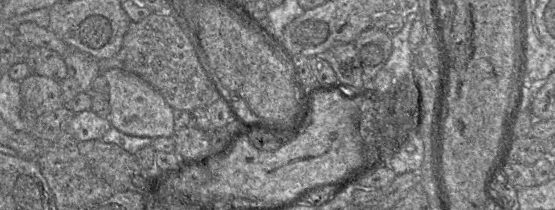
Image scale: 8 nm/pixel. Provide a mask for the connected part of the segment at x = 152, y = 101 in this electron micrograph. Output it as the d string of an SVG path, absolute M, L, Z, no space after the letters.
M118 68L109 69L103 75L110 87L109 121L112 127L124 134L136 137L171 137L174 134L174 109L147 81L137 74Z

